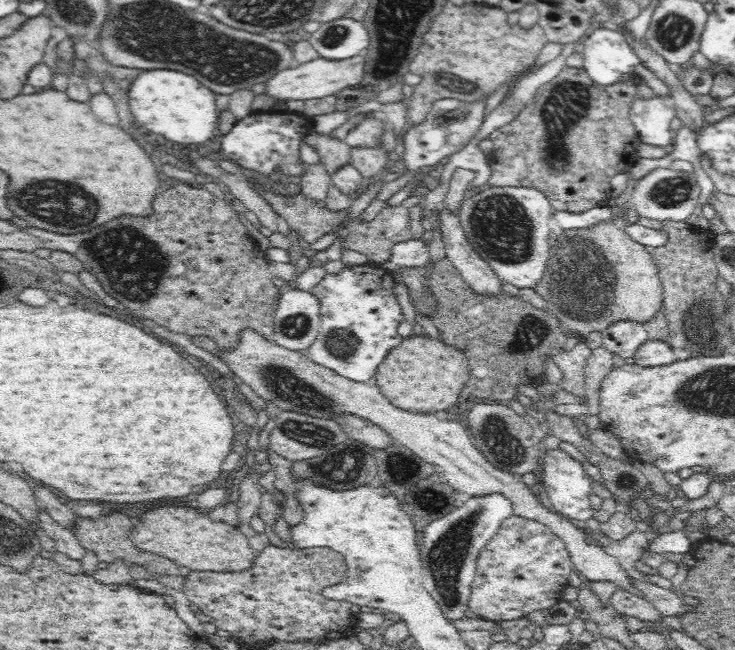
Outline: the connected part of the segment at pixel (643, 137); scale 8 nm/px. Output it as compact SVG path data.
M662 98L652 100L634 100L632 104L632 123L635 132L635 142L657 147L671 144L674 133L670 125L675 116L675 110L668 108Z

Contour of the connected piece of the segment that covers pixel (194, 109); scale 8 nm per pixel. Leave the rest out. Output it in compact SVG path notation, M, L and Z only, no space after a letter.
M146 70L125 85L135 122L144 132L162 134L169 141L190 147L201 146L217 133L215 94L194 76L176 70Z

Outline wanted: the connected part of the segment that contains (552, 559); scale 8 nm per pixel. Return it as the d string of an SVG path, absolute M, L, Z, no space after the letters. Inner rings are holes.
M510 515L500 523L496 534L485 544L478 556L472 581L469 610L487 621L508 621L522 618L532 610L551 609L566 595L566 580L572 574L571 560L561 541L547 526L534 520Z

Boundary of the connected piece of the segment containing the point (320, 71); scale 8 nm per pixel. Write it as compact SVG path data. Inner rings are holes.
M364 53L341 59L319 56L308 60L308 62L297 63L295 66L277 72L270 78L267 81L267 93L274 96L276 100L284 102L284 100L289 99L320 98L329 95L330 92L336 92L340 88L356 86L356 84L360 84L364 80L366 56L362 56L362 54Z

